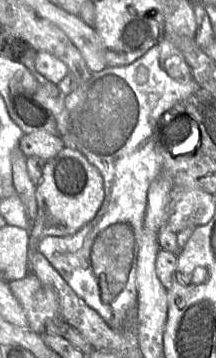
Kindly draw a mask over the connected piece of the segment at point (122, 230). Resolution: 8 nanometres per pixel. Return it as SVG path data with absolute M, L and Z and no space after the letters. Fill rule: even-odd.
M152 46L134 62L124 66L107 66L65 96L69 114L68 146L81 152L100 172L104 183L104 200L96 216L70 236L44 236L36 249L43 254L62 278L95 310L113 330L118 330L131 309L137 306L136 270L144 229L147 193L151 182L162 172L155 146L156 126L161 115L198 88L194 79L179 82L171 78L160 64L160 47Z

